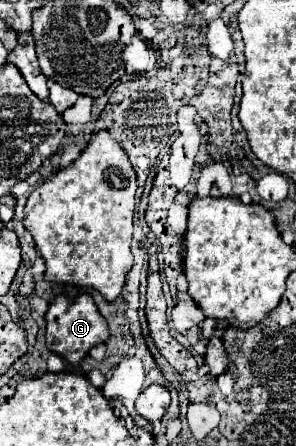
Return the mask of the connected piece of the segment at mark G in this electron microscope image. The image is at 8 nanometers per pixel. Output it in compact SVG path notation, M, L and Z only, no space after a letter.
M80 295L74 301L68 301L66 297L56 297L46 311L46 321L48 321L48 329L46 329L48 349L52 353L64 357L72 365L78 365L92 347L104 343L110 337L108 325L104 321L104 317L98 313L96 303L90 295Z

